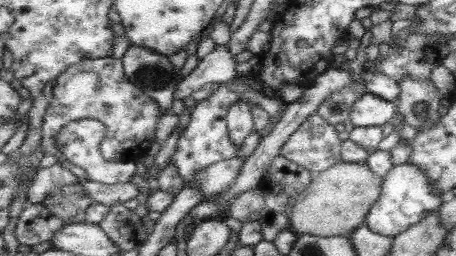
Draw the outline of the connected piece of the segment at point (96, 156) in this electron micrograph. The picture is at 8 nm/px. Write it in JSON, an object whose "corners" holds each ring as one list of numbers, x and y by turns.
{"corners":[[81,119,65,125,55,135,55,143,61,149,65,159,69,159,78,167,81,167,83,174,91,181,98,181,106,185,128,183,138,173,136,162,108,161,104,159,99,143,104,141,107,127,104,122,95,119]]}

